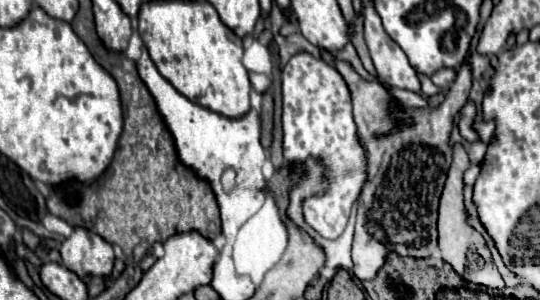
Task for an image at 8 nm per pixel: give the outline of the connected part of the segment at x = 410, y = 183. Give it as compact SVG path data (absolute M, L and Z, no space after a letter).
M324 55L324 59L348 81L354 103L354 121L366 141L370 161L370 177L360 195L352 247L354 275L358 279L374 279L392 253L414 259L438 255L438 201L452 161L448 141L452 119L460 111L460 105L468 101L472 87L472 65L462 63L458 67L458 77L438 109L410 109L406 111L406 117L414 119L414 123L404 131L390 131L388 111L392 95L376 81L362 81L348 63L336 63L332 55Z

